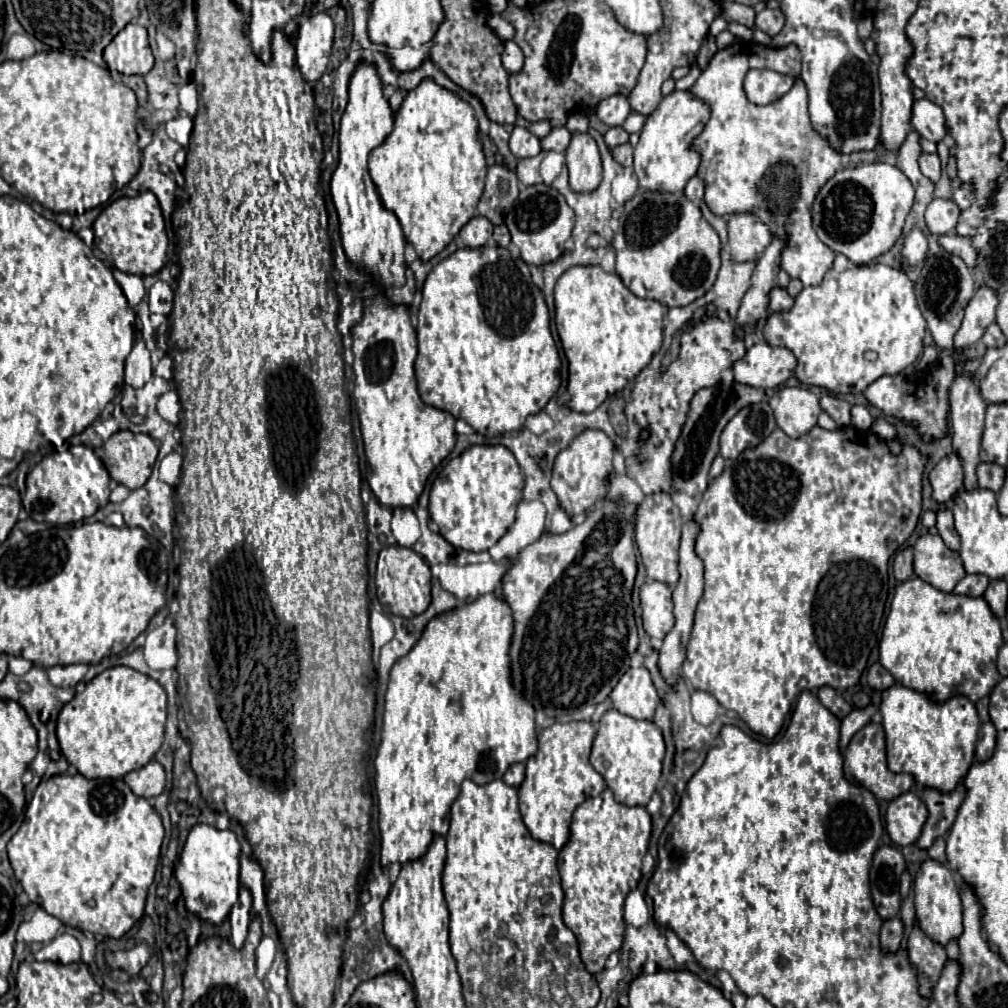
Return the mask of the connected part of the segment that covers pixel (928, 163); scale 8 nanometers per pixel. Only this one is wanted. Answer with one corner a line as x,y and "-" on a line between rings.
922,153
922,157
920,157
920,169
922,169
922,173
924,173
932,183
938,181
938,177
940,177
940,157
938,157
938,155

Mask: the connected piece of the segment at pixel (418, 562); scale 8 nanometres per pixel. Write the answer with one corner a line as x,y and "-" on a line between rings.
392,545
380,551
378,571
376,571
376,589
378,589
378,599
384,611
400,617
416,617
424,613
430,605
430,579
432,579
430,565
412,549

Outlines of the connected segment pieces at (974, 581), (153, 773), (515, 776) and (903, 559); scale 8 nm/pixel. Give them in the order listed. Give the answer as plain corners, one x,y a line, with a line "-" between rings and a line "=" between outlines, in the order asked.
966,575
962,581
958,581
958,585
954,587
954,593
968,595
968,597
982,597
988,583
990,579
986,575
=
150,761
148,765
136,769
136,771
130,771
126,775
126,785
138,795
138,797
144,797
144,799
150,799
150,797
156,797
164,791
164,769
158,761
=
516,763
516,765
512,765
512,767
506,771
504,783
510,785
510,787
520,787
522,781
524,781
524,777
526,777
526,765
524,765
524,763
=
904,549
896,555
894,559
894,577
896,581
908,581
910,577
914,577
914,571
912,571
912,549

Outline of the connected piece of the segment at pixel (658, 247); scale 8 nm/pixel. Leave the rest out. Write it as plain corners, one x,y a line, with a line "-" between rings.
638,191
624,209
620,217
620,227
614,235
612,247
616,251
616,273
624,285
638,297
656,299
666,307
690,305
706,291
712,289
718,269
720,269
720,239
714,233
712,225
706,225
702,211
692,203
682,191
664,193
664,191

